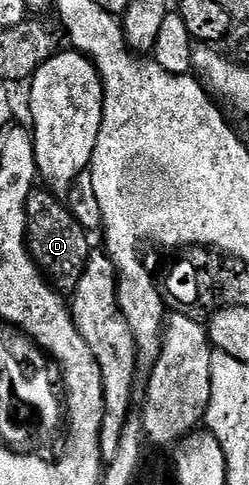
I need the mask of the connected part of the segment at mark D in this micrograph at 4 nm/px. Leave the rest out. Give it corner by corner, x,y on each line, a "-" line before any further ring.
34,188
25,204
25,243
37,268
45,274
53,288
69,295
79,283
89,258
90,234
71,215
68,204
60,196
42,189

